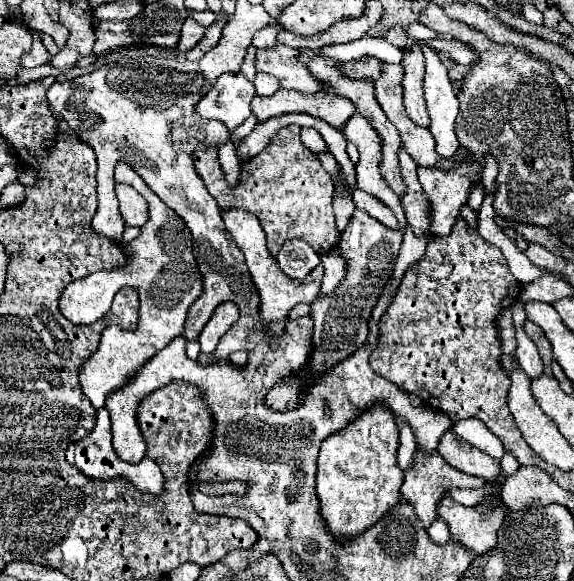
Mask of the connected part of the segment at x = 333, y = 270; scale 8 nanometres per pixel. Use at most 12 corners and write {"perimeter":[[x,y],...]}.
{"perimeter":[[335,249],[321,254],[325,276],[317,300],[345,278],[347,261]]}

